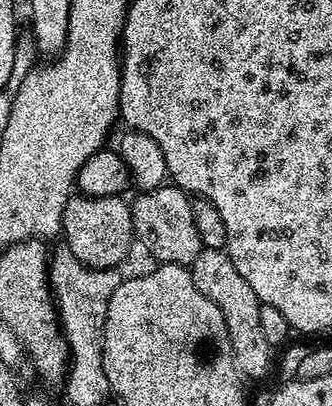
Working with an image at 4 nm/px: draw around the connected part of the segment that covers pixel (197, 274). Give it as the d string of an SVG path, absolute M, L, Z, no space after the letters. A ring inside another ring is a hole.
M204 248L189 269L193 276L193 284L197 284L197 288L201 288L201 292L209 296L209 300L213 300L217 308L221 308L221 316L225 316L225 324L229 328L229 340L233 344L233 356L240 375L250 380L250 378L263 378L270 370L272 373L273 348L261 332L261 312L259 311L261 303L253 292L253 288L249 288L245 276L237 272L230 253L227 250Z

